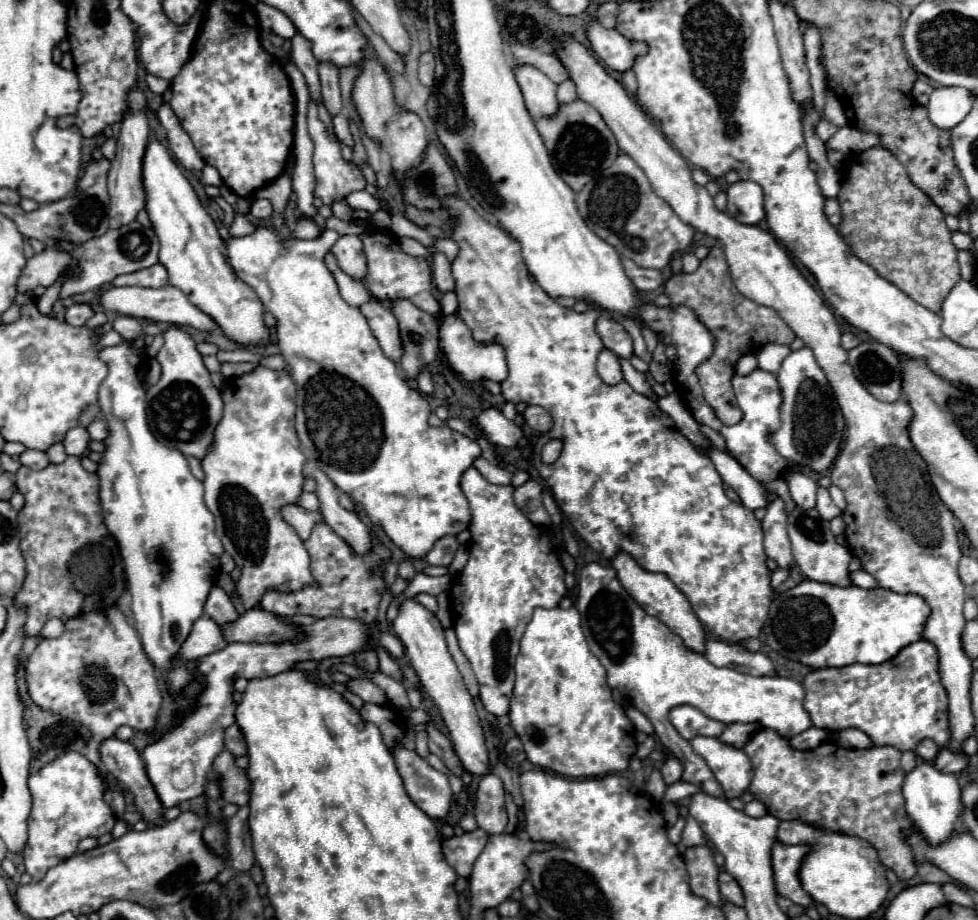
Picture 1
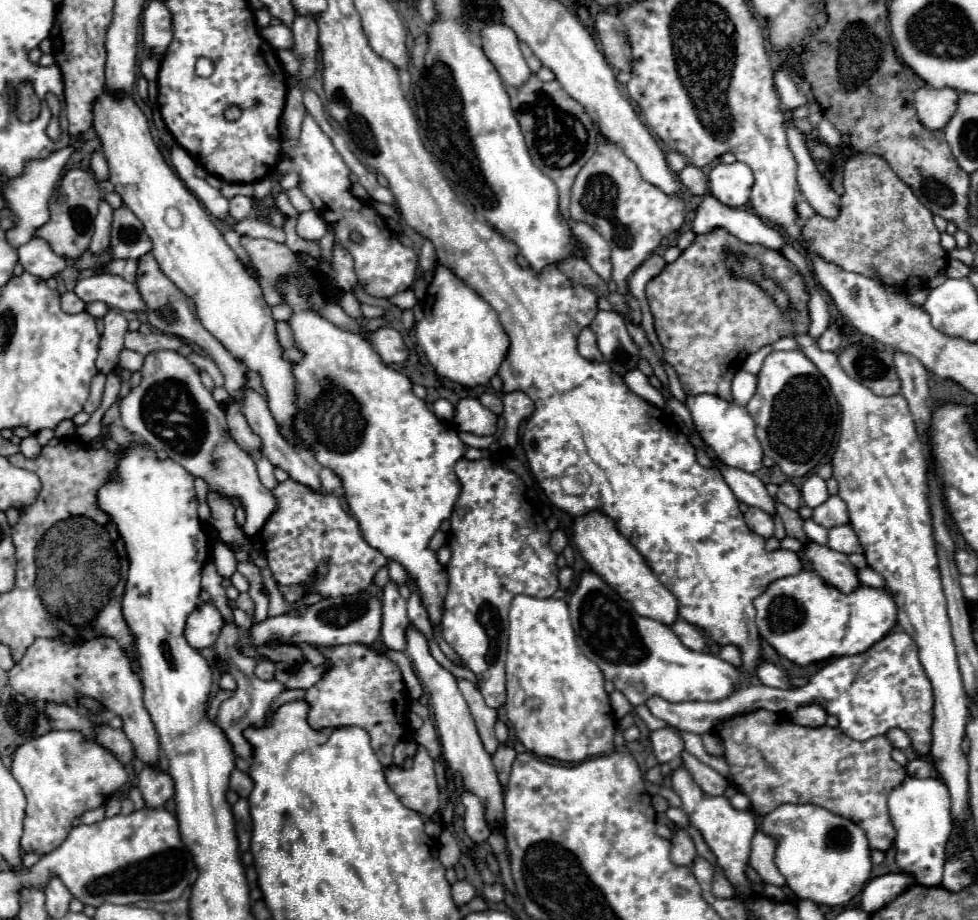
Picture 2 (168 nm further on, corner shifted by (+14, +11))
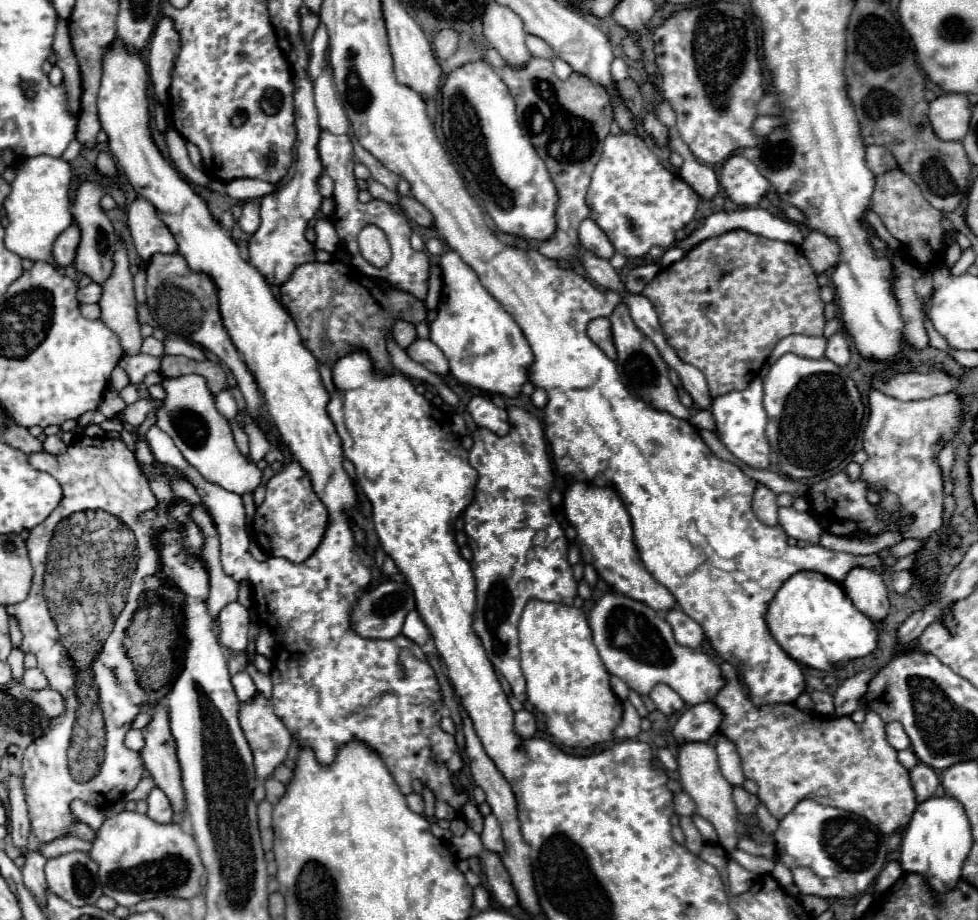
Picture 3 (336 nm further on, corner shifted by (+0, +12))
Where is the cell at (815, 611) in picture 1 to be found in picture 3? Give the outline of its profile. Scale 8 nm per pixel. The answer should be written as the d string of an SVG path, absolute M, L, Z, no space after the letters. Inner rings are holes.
M799 571L791 575L775 593L767 613L771 615L767 619L769 633L781 649L797 663L813 669L827 671L851 659L865 657L877 647L877 625L855 609L841 585L815 571Z

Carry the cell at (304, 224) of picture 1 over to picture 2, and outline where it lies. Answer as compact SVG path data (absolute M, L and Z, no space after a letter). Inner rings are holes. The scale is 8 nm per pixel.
M317 210L303 212L297 220L297 234L305 240L321 240L321 236L327 232L327 224L321 218Z

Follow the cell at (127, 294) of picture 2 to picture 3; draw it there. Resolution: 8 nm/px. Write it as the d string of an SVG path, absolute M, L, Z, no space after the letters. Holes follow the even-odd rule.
M89 283L87 287L77 291L79 303L97 303L101 299L101 295L103 295L103 287L97 283Z

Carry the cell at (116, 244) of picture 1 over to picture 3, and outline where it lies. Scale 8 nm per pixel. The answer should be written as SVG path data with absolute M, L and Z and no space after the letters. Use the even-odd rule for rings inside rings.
M137 197L127 205L127 223L135 249L143 261L149 261L155 253L177 253L173 233L159 219L155 207L147 199Z

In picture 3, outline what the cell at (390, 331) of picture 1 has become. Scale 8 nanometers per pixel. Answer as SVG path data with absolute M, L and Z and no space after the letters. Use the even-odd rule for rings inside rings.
M417 339L409 349L407 355L421 363L425 369L429 369L435 375L447 375L449 373L449 361L447 357L441 353L441 349L437 345L433 345L429 339Z

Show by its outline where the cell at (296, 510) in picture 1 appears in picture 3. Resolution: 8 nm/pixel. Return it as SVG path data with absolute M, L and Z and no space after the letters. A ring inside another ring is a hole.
M183 375L177 379L165 377L163 387L167 391L165 407L157 409L157 427L163 429L183 453L183 457L211 483L221 485L227 491L243 495L255 491L261 483L261 471L247 463L239 453L229 421L215 409L215 399L209 393L201 375Z

